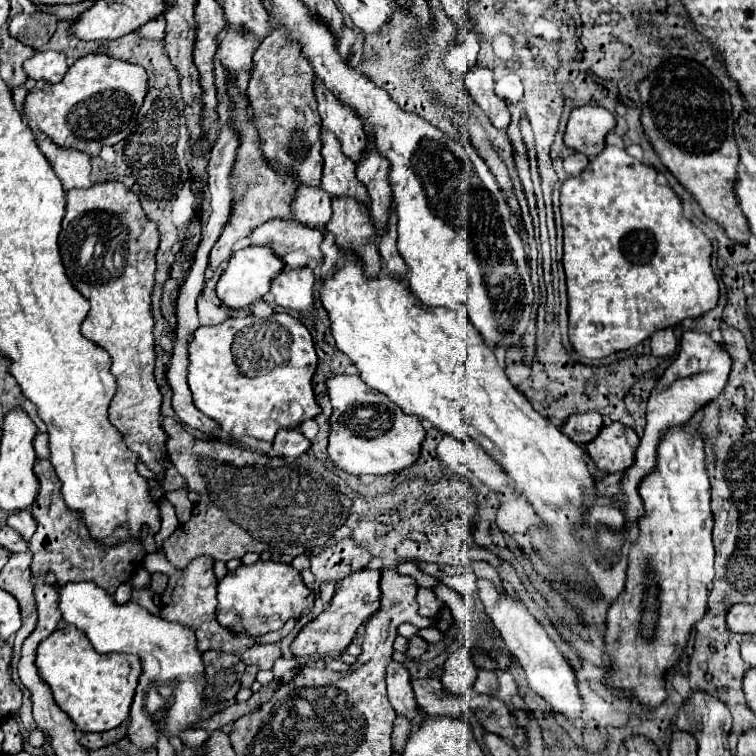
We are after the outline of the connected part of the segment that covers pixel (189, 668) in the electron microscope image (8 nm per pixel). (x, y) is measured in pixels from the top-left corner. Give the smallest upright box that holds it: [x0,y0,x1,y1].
[60,582,230,748]

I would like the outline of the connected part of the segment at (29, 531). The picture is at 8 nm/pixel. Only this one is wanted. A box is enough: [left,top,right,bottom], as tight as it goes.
[6,510,36,542]

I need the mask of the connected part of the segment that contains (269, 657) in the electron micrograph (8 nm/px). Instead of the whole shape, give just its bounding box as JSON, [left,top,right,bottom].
[242,644,280,670]

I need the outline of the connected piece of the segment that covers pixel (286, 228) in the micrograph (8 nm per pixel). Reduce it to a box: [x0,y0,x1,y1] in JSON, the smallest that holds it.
[252,220,324,268]

